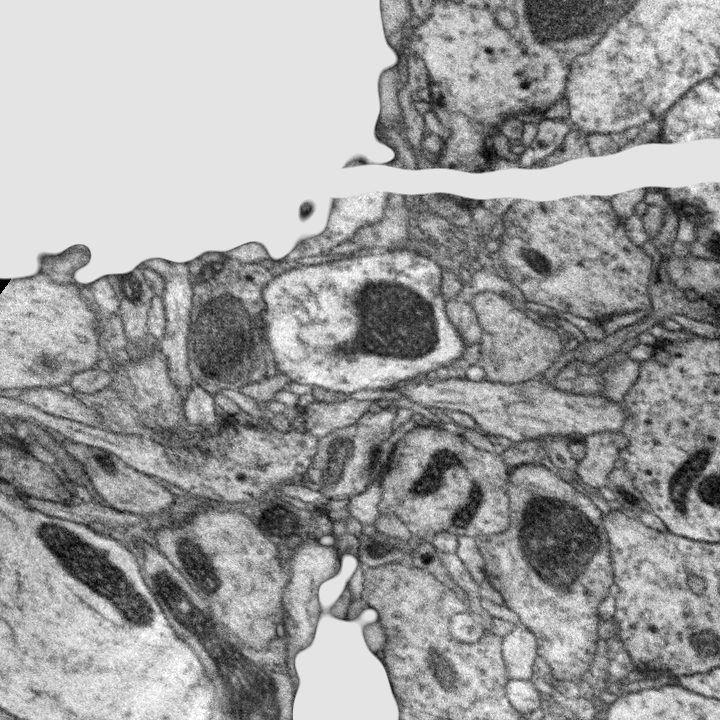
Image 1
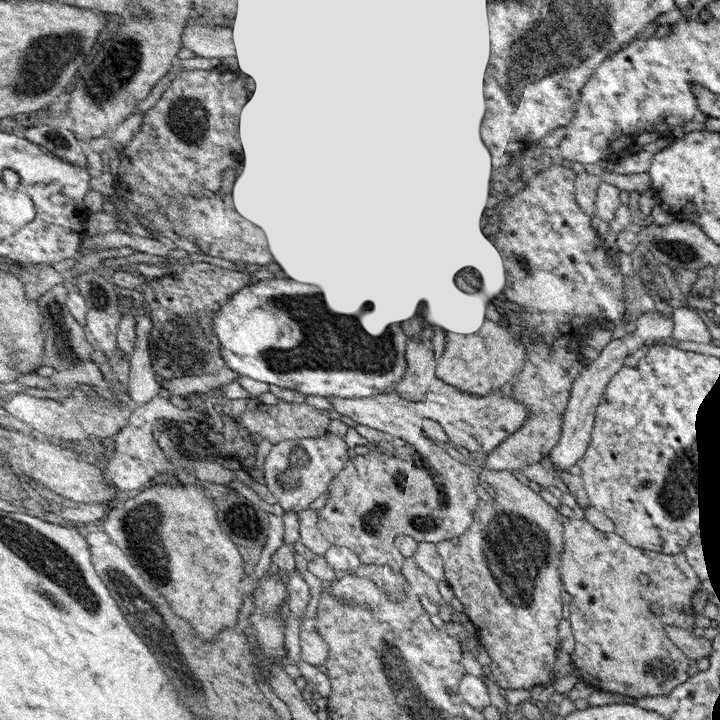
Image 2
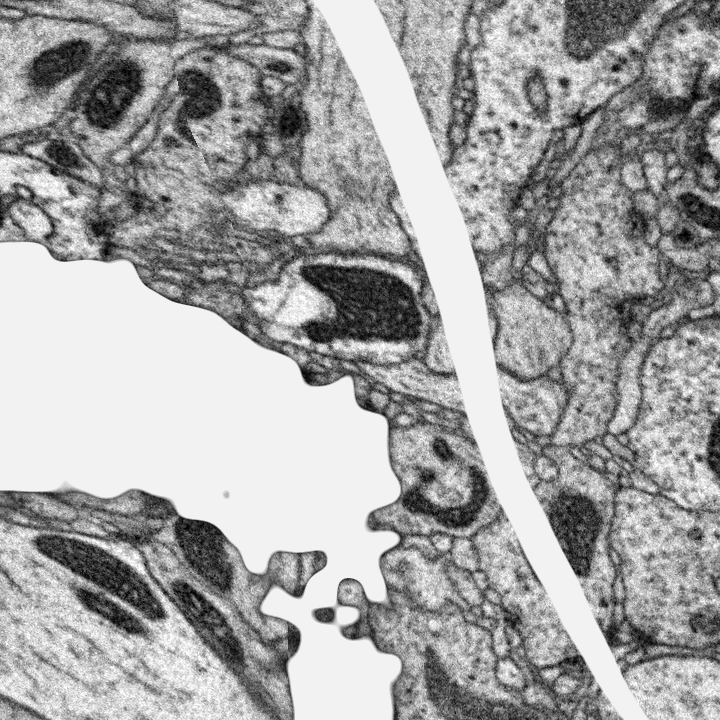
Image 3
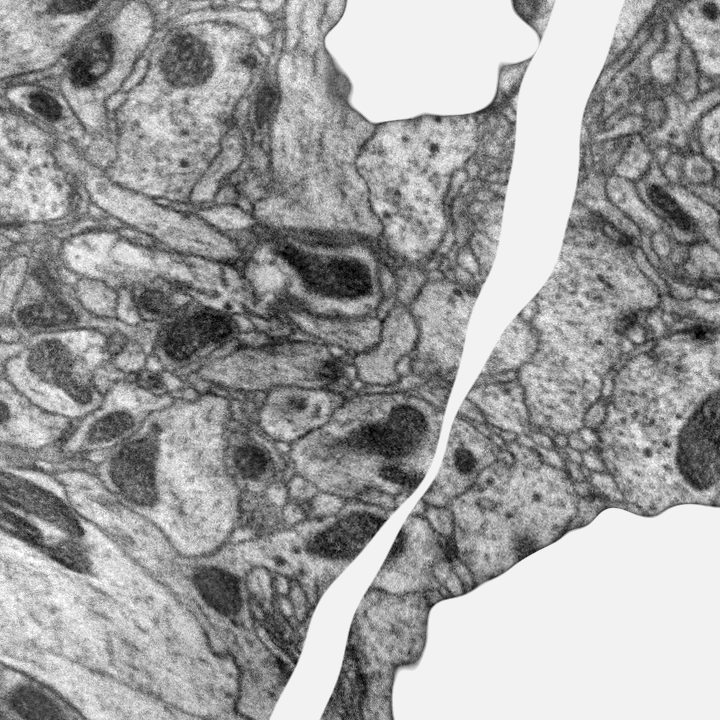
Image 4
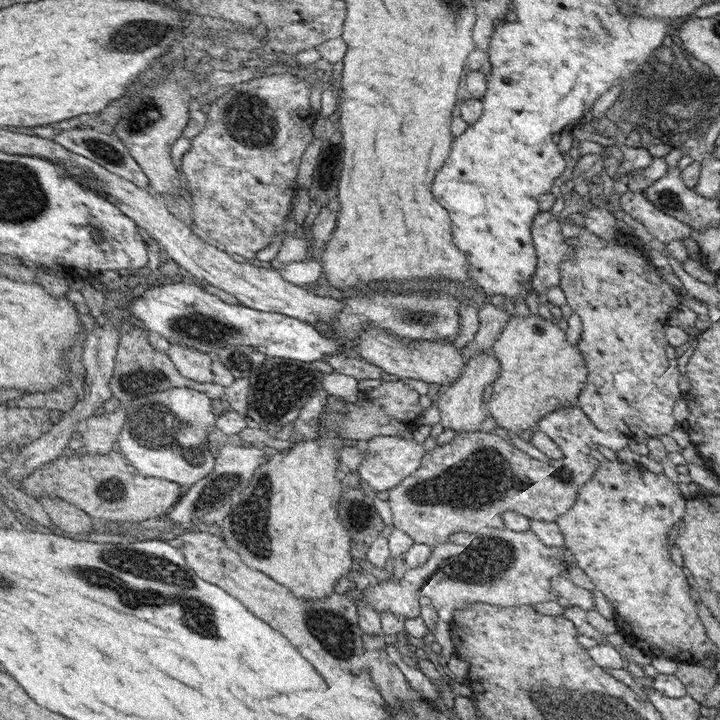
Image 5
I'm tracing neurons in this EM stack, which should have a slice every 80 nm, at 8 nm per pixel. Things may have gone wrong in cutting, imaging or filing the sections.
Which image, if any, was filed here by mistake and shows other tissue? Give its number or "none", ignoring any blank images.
none

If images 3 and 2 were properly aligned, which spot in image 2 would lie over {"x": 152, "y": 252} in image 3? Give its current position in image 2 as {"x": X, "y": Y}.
{"x": 126, "y": 245}

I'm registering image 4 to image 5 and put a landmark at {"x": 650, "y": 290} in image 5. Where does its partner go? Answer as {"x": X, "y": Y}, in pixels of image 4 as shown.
{"x": 629, "y": 292}

